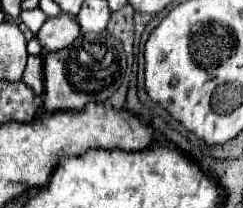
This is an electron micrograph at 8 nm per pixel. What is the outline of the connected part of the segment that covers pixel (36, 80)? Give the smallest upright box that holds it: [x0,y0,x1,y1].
[21,55,43,95]

